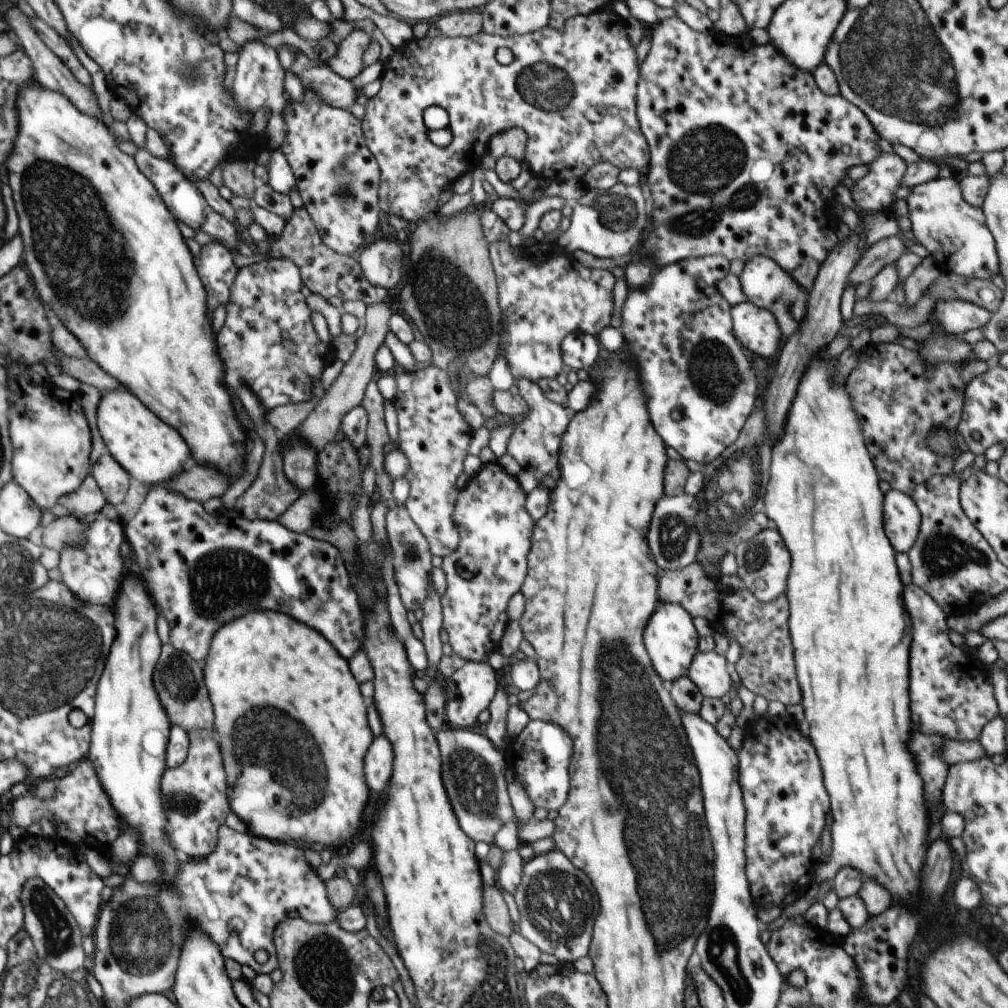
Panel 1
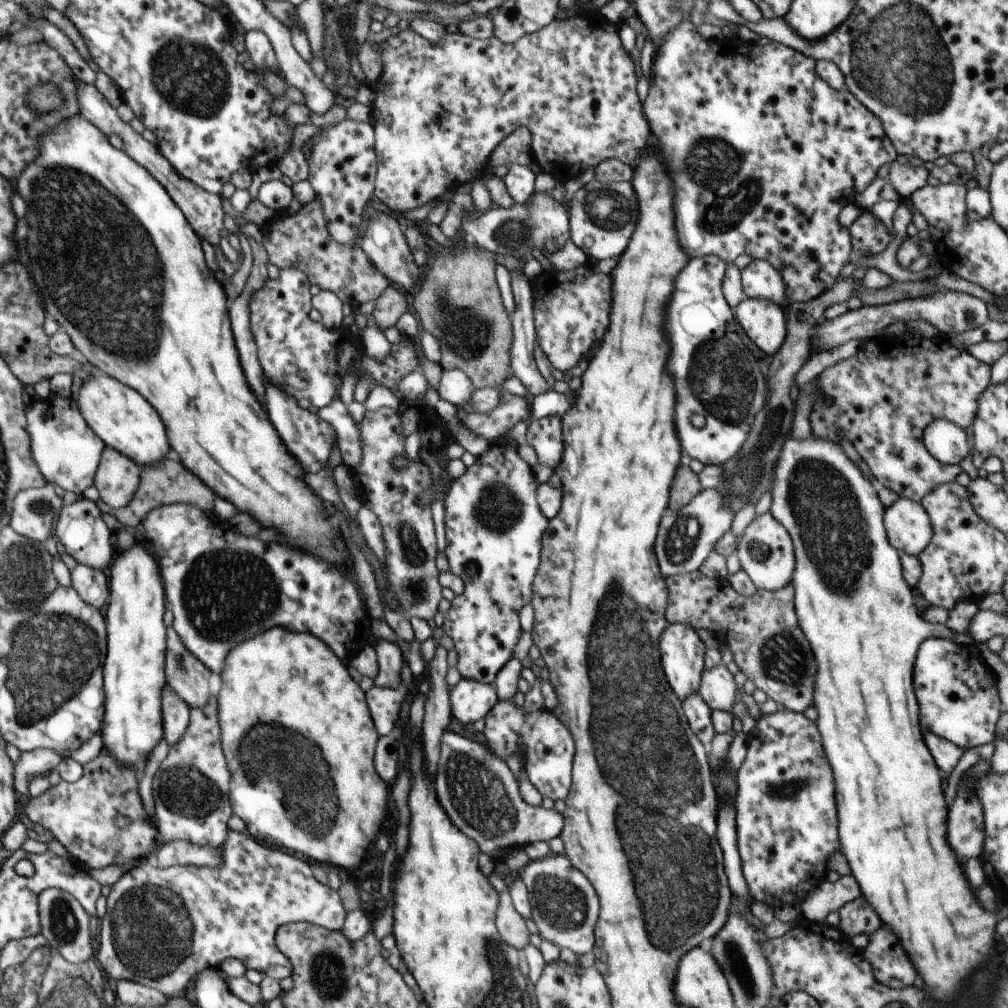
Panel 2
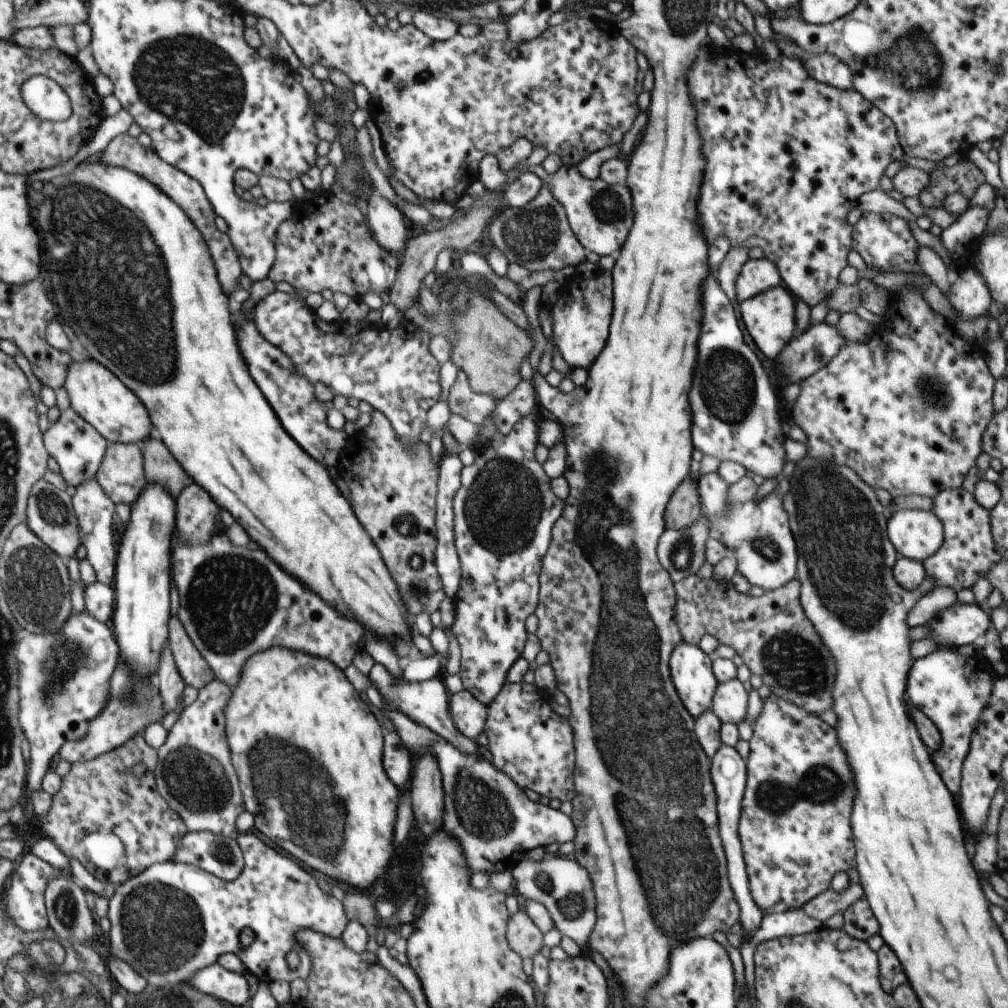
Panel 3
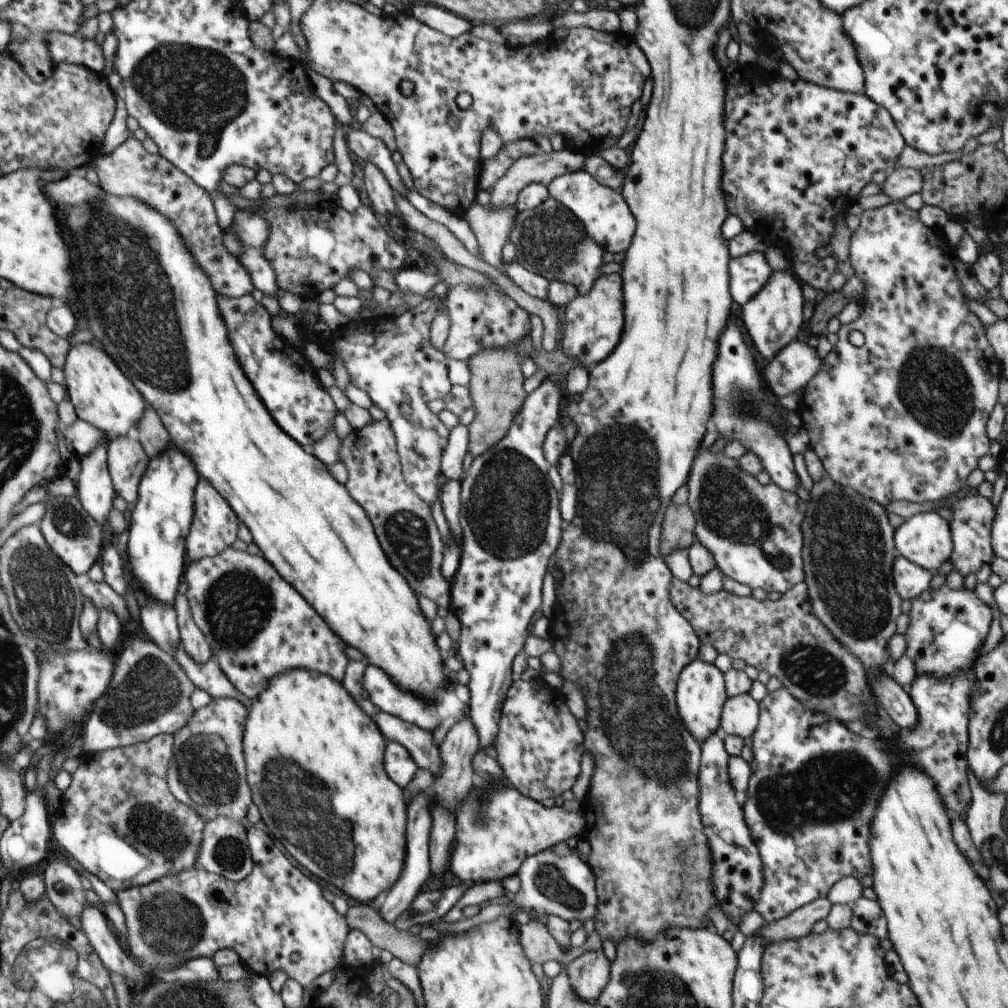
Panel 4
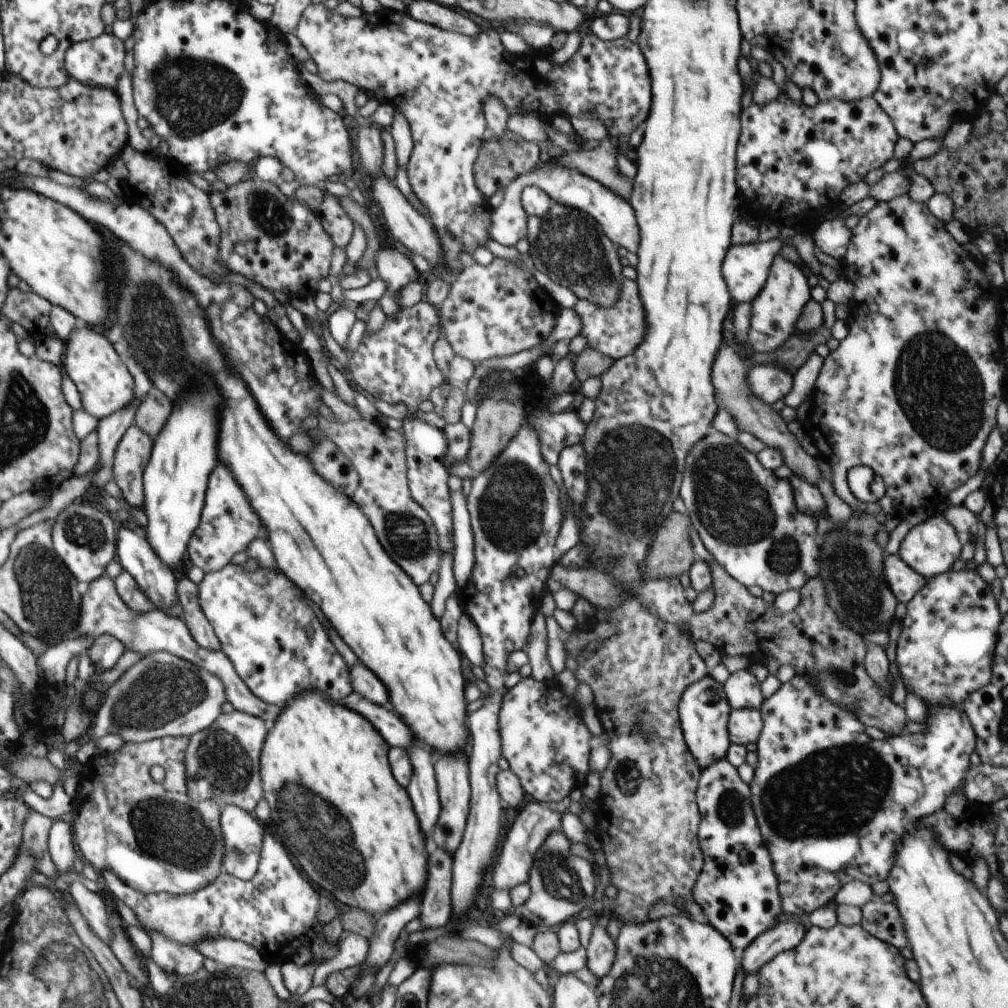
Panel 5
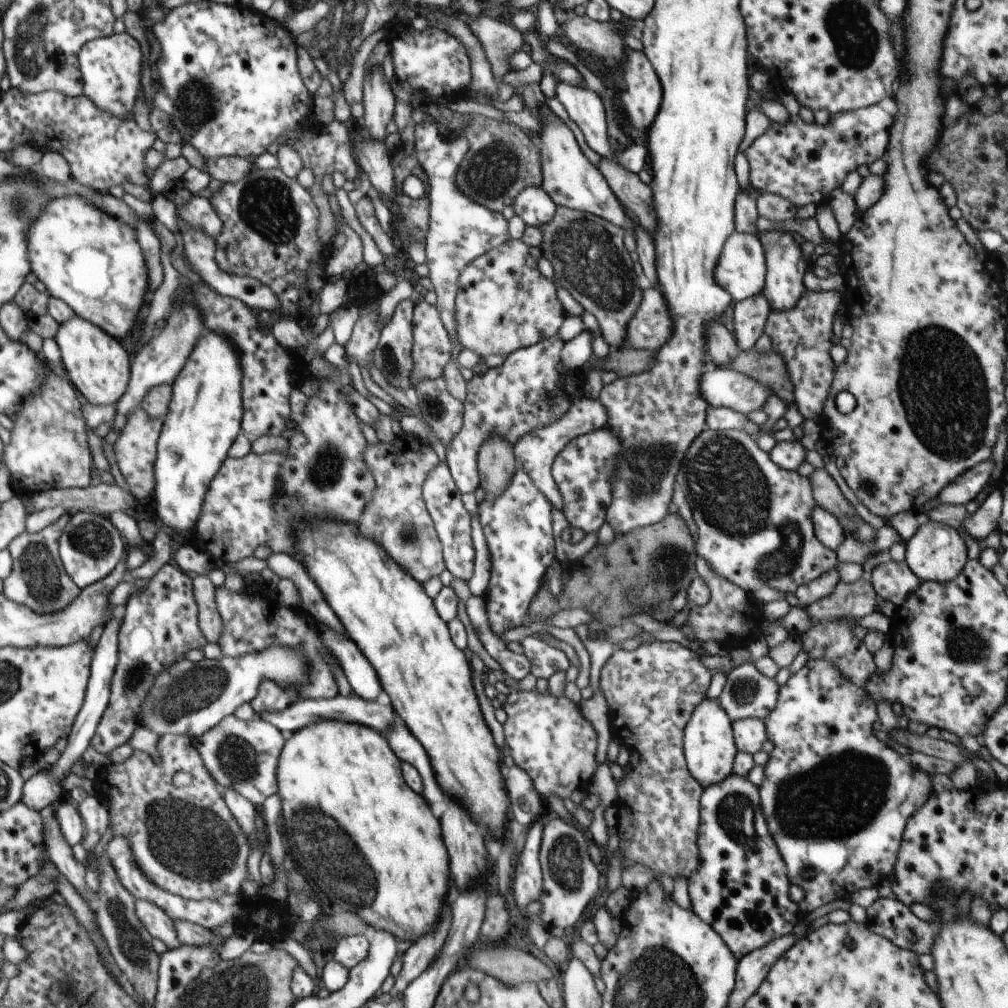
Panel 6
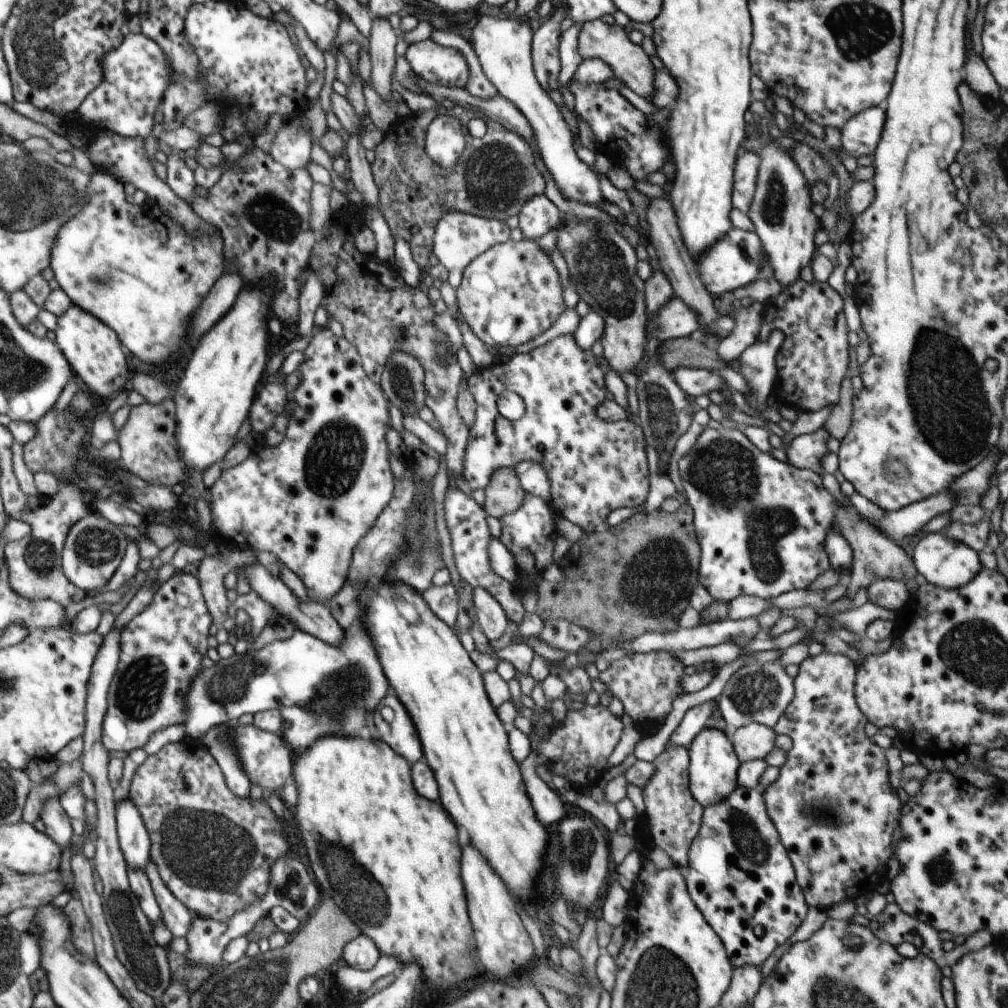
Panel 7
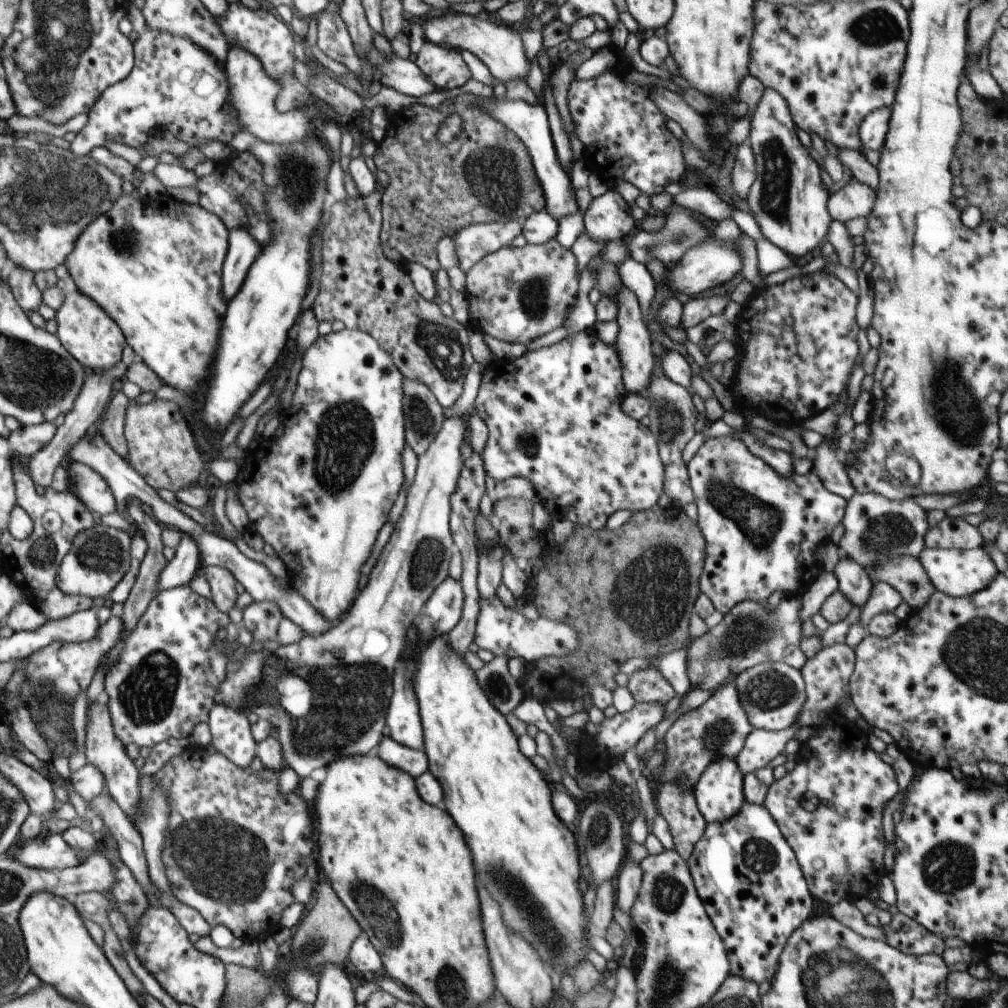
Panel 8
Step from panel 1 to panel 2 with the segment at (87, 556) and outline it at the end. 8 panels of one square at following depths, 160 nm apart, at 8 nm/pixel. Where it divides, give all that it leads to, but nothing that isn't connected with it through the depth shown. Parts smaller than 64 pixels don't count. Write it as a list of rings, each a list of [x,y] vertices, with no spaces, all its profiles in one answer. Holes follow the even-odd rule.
[[[76,562],[74,568],[70,568],[72,588],[96,608],[102,608],[108,600],[108,594],[111,594],[108,592],[108,578],[102,572],[104,570],[80,562]]]

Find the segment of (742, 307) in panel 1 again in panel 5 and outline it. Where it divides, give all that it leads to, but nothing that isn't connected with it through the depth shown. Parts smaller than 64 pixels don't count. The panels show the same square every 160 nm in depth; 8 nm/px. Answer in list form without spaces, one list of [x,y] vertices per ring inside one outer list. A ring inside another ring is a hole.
[[[780,253],[775,256],[766,282],[760,294],[752,302],[752,318],[747,338],[748,344],[755,352],[769,353],[782,346],[796,331],[796,321],[803,311],[804,305],[811,299],[811,288],[808,278],[804,276],[796,263],[788,261]]]

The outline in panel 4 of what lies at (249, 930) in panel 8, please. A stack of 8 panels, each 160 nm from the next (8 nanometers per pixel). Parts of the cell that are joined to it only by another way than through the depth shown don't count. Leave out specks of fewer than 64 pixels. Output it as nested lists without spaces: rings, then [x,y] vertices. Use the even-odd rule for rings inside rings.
[[[156,735],[154,739],[150,739],[148,742],[136,743],[130,747],[115,748],[84,756],[77,770],[71,774],[72,782],[69,788],[63,792],[61,806],[56,816],[50,819],[52,837],[54,837],[56,844],[60,846],[61,850],[66,850],[74,860],[78,860],[82,864],[86,871],[96,875],[114,892],[155,883],[163,879],[168,873],[179,873],[180,871],[196,867],[197,852],[201,847],[206,822],[194,807],[179,801],[172,794],[171,789],[168,788],[167,772],[170,771],[174,750],[175,740],[172,735]]]

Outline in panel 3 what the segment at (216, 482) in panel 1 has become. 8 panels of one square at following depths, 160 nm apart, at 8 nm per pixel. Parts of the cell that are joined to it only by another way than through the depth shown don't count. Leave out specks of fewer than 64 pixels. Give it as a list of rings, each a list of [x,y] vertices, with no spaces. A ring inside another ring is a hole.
[[[155,432],[146,442],[141,444],[147,482],[161,484],[170,493],[172,493],[172,484],[174,484],[174,494],[179,496],[184,488],[184,484],[182,484],[184,470],[172,458],[170,450],[160,440],[156,440],[156,436],[158,434]]]

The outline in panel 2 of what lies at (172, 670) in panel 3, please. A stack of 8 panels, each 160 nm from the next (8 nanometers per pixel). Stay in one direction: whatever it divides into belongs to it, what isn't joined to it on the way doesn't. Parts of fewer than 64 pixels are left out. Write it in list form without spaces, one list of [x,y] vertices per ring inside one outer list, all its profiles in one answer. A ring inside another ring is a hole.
[[[164,688],[164,713],[166,732],[164,739],[170,748],[174,748],[182,740],[188,728],[190,716],[186,702],[178,694],[174,694],[170,688]]]

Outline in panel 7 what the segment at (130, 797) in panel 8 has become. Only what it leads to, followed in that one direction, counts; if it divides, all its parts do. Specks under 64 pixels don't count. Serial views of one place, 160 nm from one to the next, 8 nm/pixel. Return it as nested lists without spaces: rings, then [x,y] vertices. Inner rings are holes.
[[[126,797],[115,804],[115,817],[119,845],[128,868],[146,868],[151,858],[151,835],[140,809]]]

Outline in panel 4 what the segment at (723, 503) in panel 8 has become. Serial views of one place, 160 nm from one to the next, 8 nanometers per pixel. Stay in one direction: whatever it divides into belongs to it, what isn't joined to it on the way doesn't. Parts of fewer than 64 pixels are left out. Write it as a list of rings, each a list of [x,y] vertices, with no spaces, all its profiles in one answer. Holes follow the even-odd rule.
[[[713,445],[712,447],[706,447],[702,449],[700,447],[700,454],[695,455],[693,460],[687,485],[688,485],[688,502],[687,505],[692,509],[694,513],[696,524],[695,524],[695,537],[702,543],[702,546],[705,546],[715,558],[717,567],[723,572],[724,575],[730,576],[750,588],[762,588],[767,593],[770,591],[781,592],[783,595],[788,589],[791,589],[793,586],[800,584],[805,580],[805,572],[803,569],[804,563],[801,555],[803,549],[803,532],[801,529],[801,524],[804,522],[805,512],[807,509],[807,504],[796,495],[796,493],[785,491],[783,488],[780,488],[776,483],[771,482],[770,484],[763,485],[760,484],[760,481],[751,474],[748,474],[741,466],[740,463],[735,458],[730,458],[725,452],[724,447],[720,448],[718,445]]]

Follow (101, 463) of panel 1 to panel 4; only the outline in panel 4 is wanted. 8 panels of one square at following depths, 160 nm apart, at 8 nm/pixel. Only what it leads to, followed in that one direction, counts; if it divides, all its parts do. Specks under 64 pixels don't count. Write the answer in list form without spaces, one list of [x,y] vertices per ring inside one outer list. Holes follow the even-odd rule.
[[[127,434],[126,436],[122,435],[111,440],[110,444],[108,444],[107,453],[107,463],[111,477],[113,478],[115,494],[122,496],[132,507],[138,500],[139,484],[142,482],[148,466],[150,466],[150,457],[147,455],[147,451],[143,448],[140,441],[128,438]]]

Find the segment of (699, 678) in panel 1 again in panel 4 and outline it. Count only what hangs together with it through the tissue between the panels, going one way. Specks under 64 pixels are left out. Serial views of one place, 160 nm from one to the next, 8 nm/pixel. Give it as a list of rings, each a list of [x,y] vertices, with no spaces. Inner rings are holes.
[[[749,693],[729,697],[721,712],[721,734],[736,735],[742,740],[753,736],[759,723],[759,702]]]

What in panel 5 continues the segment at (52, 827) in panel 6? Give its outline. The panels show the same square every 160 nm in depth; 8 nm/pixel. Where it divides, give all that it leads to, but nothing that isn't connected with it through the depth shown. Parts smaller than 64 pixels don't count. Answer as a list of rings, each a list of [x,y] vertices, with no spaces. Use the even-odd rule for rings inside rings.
[[[79,880],[69,886],[69,893],[72,895],[77,907],[82,911],[84,918],[91,926],[93,933],[106,944],[111,945],[111,928],[109,925],[109,914],[100,892],[89,890]]]

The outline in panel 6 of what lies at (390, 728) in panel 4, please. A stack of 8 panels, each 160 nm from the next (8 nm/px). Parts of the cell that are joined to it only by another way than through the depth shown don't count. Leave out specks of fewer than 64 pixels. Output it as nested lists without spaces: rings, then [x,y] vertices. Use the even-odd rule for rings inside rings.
[[[314,522],[308,528],[300,524],[298,544],[306,570],[320,586],[336,616],[342,620],[348,636],[358,644],[362,654],[374,666],[382,688],[392,698],[394,710],[426,748],[440,788],[448,792],[450,798],[456,798],[464,808],[468,808],[468,814],[484,832],[490,832],[492,838],[502,838],[508,828],[510,800],[504,788],[504,778],[500,774],[500,752],[494,746],[492,732],[488,732],[485,716],[474,694],[472,668],[466,660],[469,654],[464,654],[454,646],[448,626],[438,616],[433,599],[415,578],[394,560],[390,560],[376,542],[358,536],[354,524]],[[338,693],[334,698],[304,699],[291,703],[288,708],[280,711],[272,711],[256,715],[269,722],[284,732],[297,733],[308,725],[316,724],[320,720],[346,720],[352,724],[364,724],[368,728],[374,728],[378,732],[384,732],[394,724],[394,710],[390,706],[380,706],[376,702],[366,702],[362,698],[344,697]]]

